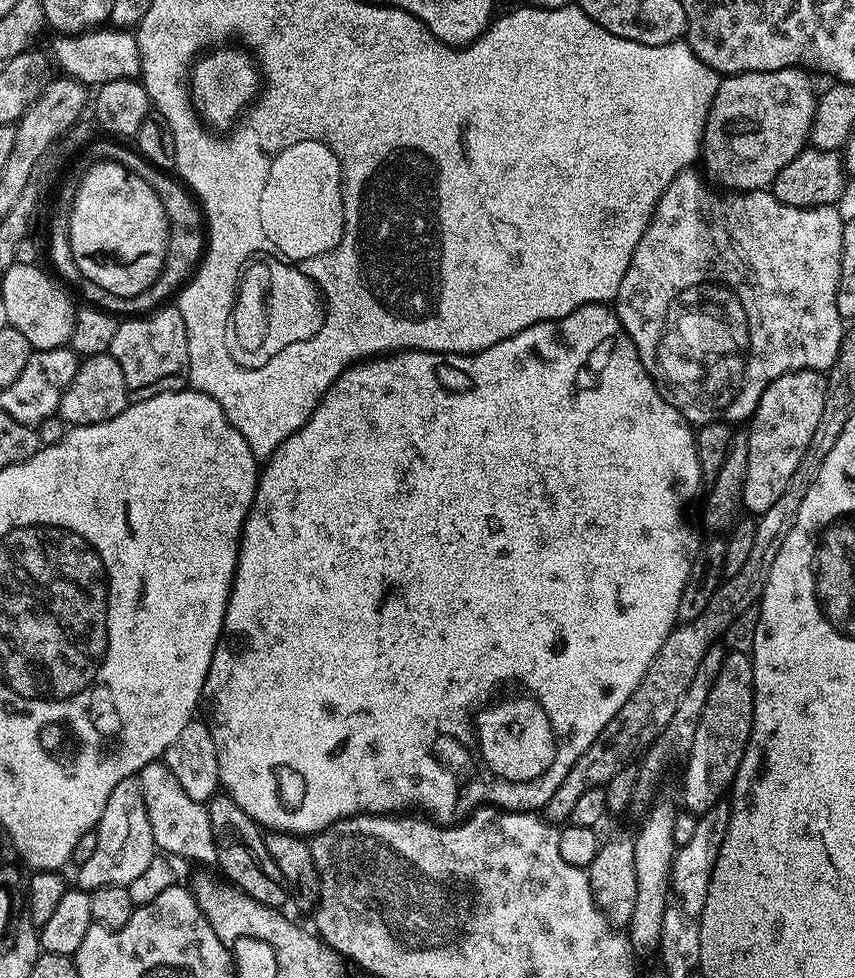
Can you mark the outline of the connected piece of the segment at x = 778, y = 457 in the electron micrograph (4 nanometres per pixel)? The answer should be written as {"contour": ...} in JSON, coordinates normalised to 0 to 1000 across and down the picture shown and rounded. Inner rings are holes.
{"contour":[[[938,376],[933,380],[920,380],[918,384],[910,385],[894,400],[884,420],[877,426],[880,439],[874,439],[873,442],[875,475],[870,494],[870,519],[876,525],[888,526],[901,521],[901,517],[905,517],[905,513],[910,513],[910,509],[915,509],[915,505],[924,493],[924,485],[929,485],[929,481],[933,481],[933,472],[938,472],[938,464],[943,464],[943,456],[947,456],[947,448],[952,448],[952,440],[961,427],[961,415],[966,415],[967,406],[968,390],[965,381],[949,380],[946,376]]]}

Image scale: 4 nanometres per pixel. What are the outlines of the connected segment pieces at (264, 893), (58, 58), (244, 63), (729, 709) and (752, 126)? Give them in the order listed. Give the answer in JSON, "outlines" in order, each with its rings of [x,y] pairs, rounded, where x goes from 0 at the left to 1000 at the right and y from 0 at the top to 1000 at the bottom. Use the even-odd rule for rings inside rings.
{"outlines":[[[[265,812],[249,814],[247,818],[242,819],[241,825],[246,832],[246,849],[250,853],[250,861],[253,862],[253,883],[262,891],[260,893],[261,899],[265,903],[282,908],[292,918],[297,918],[317,928],[331,929],[332,923],[338,923],[339,920],[337,903],[335,898],[330,898],[330,890],[325,890],[320,877],[316,877],[316,869],[311,869],[310,852],[304,844],[298,843],[292,836],[292,832],[288,832],[288,828],[283,828],[283,824],[278,824]]],[[[130,27],[92,35],[75,35],[65,45],[63,61],[76,79],[91,82],[99,88],[116,88],[135,82],[158,82],[164,76],[164,52],[158,36],[150,31]]],[[[248,51],[235,56],[222,71],[225,107],[234,122],[253,133],[270,132],[302,96],[302,74],[291,54],[262,52],[267,51]]],[[[853,666],[844,677],[844,685],[840,685],[840,693],[835,693],[835,701],[830,701],[830,714],[826,714],[826,726],[821,726],[821,734],[816,738],[816,746],[812,751],[809,766],[802,770],[805,782],[800,785],[800,822],[804,829],[812,831],[830,828],[836,822],[848,817],[856,805],[861,788],[868,779],[868,771],[875,762],[880,745],[880,727],[882,726],[882,689],[880,688],[880,672],[874,666]]],[[[929,69],[904,74],[863,74],[843,81],[821,144],[821,168],[823,164],[827,179],[839,189],[868,196],[897,193],[910,174],[940,154],[957,101],[944,77],[944,73]]]]}

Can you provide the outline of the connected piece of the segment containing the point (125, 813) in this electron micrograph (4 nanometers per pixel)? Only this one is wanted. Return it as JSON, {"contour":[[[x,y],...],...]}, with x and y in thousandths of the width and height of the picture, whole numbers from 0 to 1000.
{"contour":[[[163,797],[144,798],[133,804],[124,820],[124,828],[119,828],[119,836],[110,850],[113,853],[113,865],[101,883],[88,889],[88,907],[104,913],[119,906],[152,905],[185,873],[180,849],[175,849],[175,836],[166,820]]]}

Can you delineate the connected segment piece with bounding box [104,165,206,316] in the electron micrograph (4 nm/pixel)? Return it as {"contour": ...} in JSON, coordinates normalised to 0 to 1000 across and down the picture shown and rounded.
{"contour":[[[177,169],[173,176],[168,178],[166,184],[175,190],[182,198],[186,206],[189,207],[191,215],[194,216],[196,227],[196,243],[194,264],[191,266],[191,274],[181,288],[167,298],[166,301],[159,301],[154,304],[149,303],[127,303],[123,304],[123,316],[132,321],[143,323],[160,323],[181,318],[188,314],[200,302],[201,304],[215,293],[220,286],[228,281],[234,267],[237,265],[237,259],[241,254],[241,235],[239,232],[237,214],[228,204],[228,201],[219,194],[219,191],[208,185],[205,181],[199,182],[198,177],[191,173],[185,173]]]}

